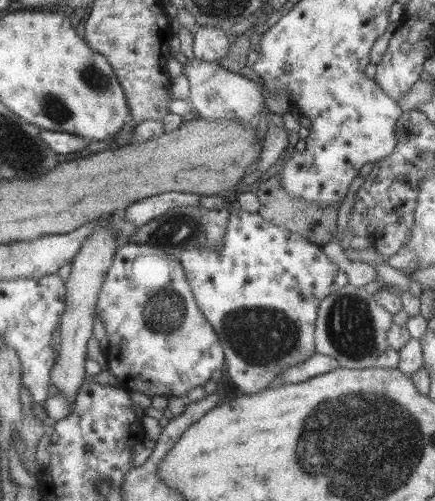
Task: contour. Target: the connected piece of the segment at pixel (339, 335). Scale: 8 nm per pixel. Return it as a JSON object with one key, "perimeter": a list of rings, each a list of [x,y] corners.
{"perimeter":[[[347,283],[319,301],[314,322],[315,352],[333,357],[339,368],[374,367],[377,356],[388,346],[386,335],[392,321],[393,314],[375,302],[370,293]]]}

